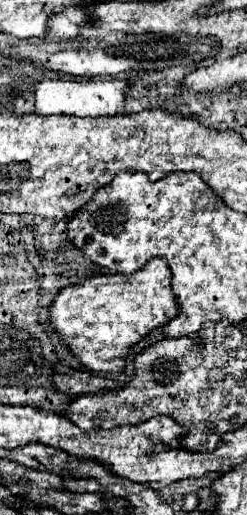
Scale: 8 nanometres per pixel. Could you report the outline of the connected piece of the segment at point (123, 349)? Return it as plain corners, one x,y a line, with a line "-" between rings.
163,257
151,259
133,275
97,275
65,287
51,305
51,325
65,339
71,353
93,371
121,373
129,349
153,329
179,315
171,289
171,269

